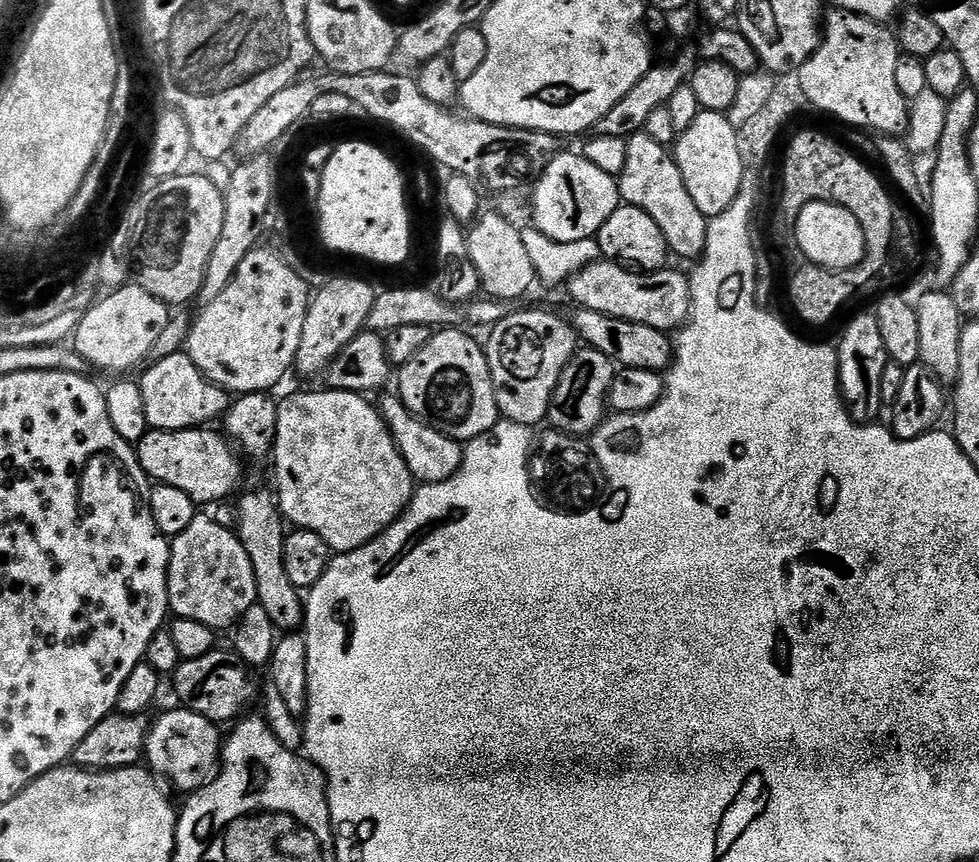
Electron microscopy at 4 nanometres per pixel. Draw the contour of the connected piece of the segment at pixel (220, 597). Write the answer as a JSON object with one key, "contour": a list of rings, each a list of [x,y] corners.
{"contour":[[[198,514],[182,534],[171,537],[168,549],[168,606],[181,620],[202,622],[202,626],[213,630],[235,629],[236,625],[257,603],[254,566],[250,566],[250,554],[242,546],[239,535],[224,524],[219,524],[212,516]]]}

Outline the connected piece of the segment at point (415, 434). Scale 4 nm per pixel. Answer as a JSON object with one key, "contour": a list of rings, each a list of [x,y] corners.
{"contour":[[[381,395],[379,397],[381,400],[378,400],[379,414],[384,419],[384,425],[390,430],[413,481],[420,484],[437,484],[446,482],[451,476],[455,476],[464,461],[465,445],[459,440],[442,434],[424,420],[416,419],[416,415],[404,405],[399,395],[383,396]]]}

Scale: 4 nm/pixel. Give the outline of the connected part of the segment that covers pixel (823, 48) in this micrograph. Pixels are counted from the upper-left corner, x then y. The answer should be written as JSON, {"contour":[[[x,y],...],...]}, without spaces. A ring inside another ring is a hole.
{"contour":[[[829,11],[818,50],[798,69],[798,75],[802,90],[806,90],[806,98],[813,109],[816,107],[820,112],[829,112],[834,119],[853,124],[856,128],[873,128],[876,134],[899,137],[908,131],[910,104],[902,90],[898,90],[897,71],[902,49],[897,37],[893,33],[891,36],[884,28],[887,27],[883,23],[853,12]]]}

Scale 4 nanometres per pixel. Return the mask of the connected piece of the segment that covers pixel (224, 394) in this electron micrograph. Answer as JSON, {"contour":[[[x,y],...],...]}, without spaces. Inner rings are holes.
{"contour":[[[181,350],[149,363],[143,372],[144,377],[139,377],[138,383],[142,390],[142,402],[146,406],[149,429],[181,432],[187,428],[203,428],[211,425],[211,420],[219,421],[230,407],[228,389],[221,388],[204,376],[202,370],[194,366],[187,351]]]}

